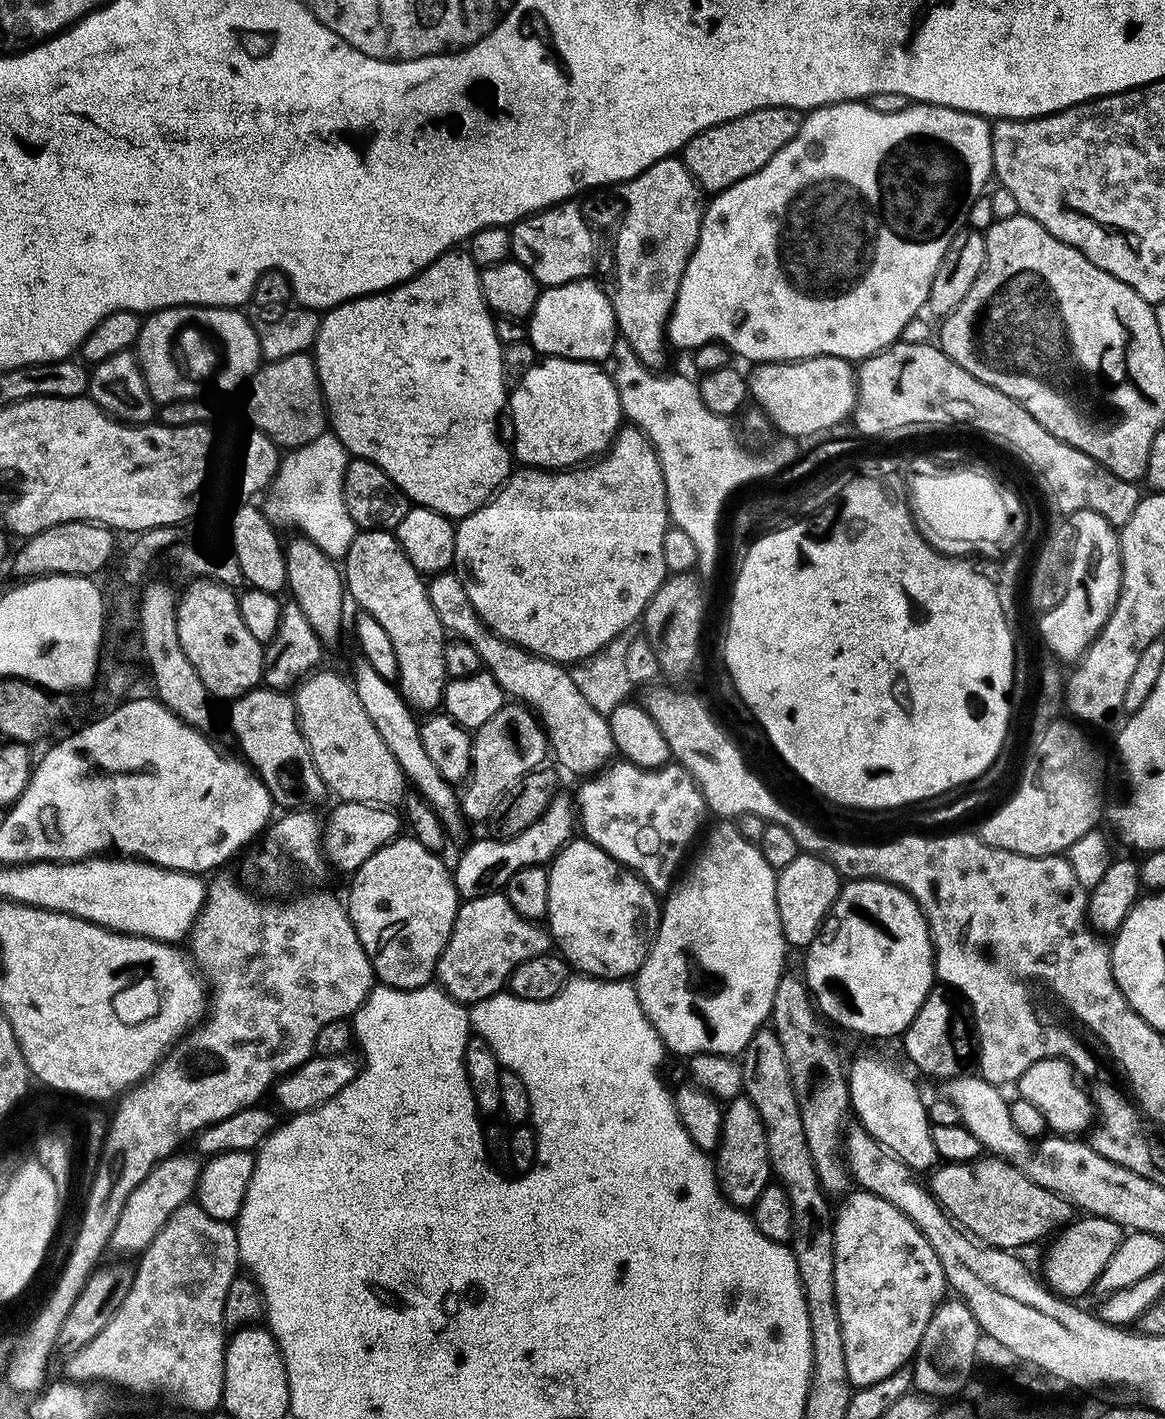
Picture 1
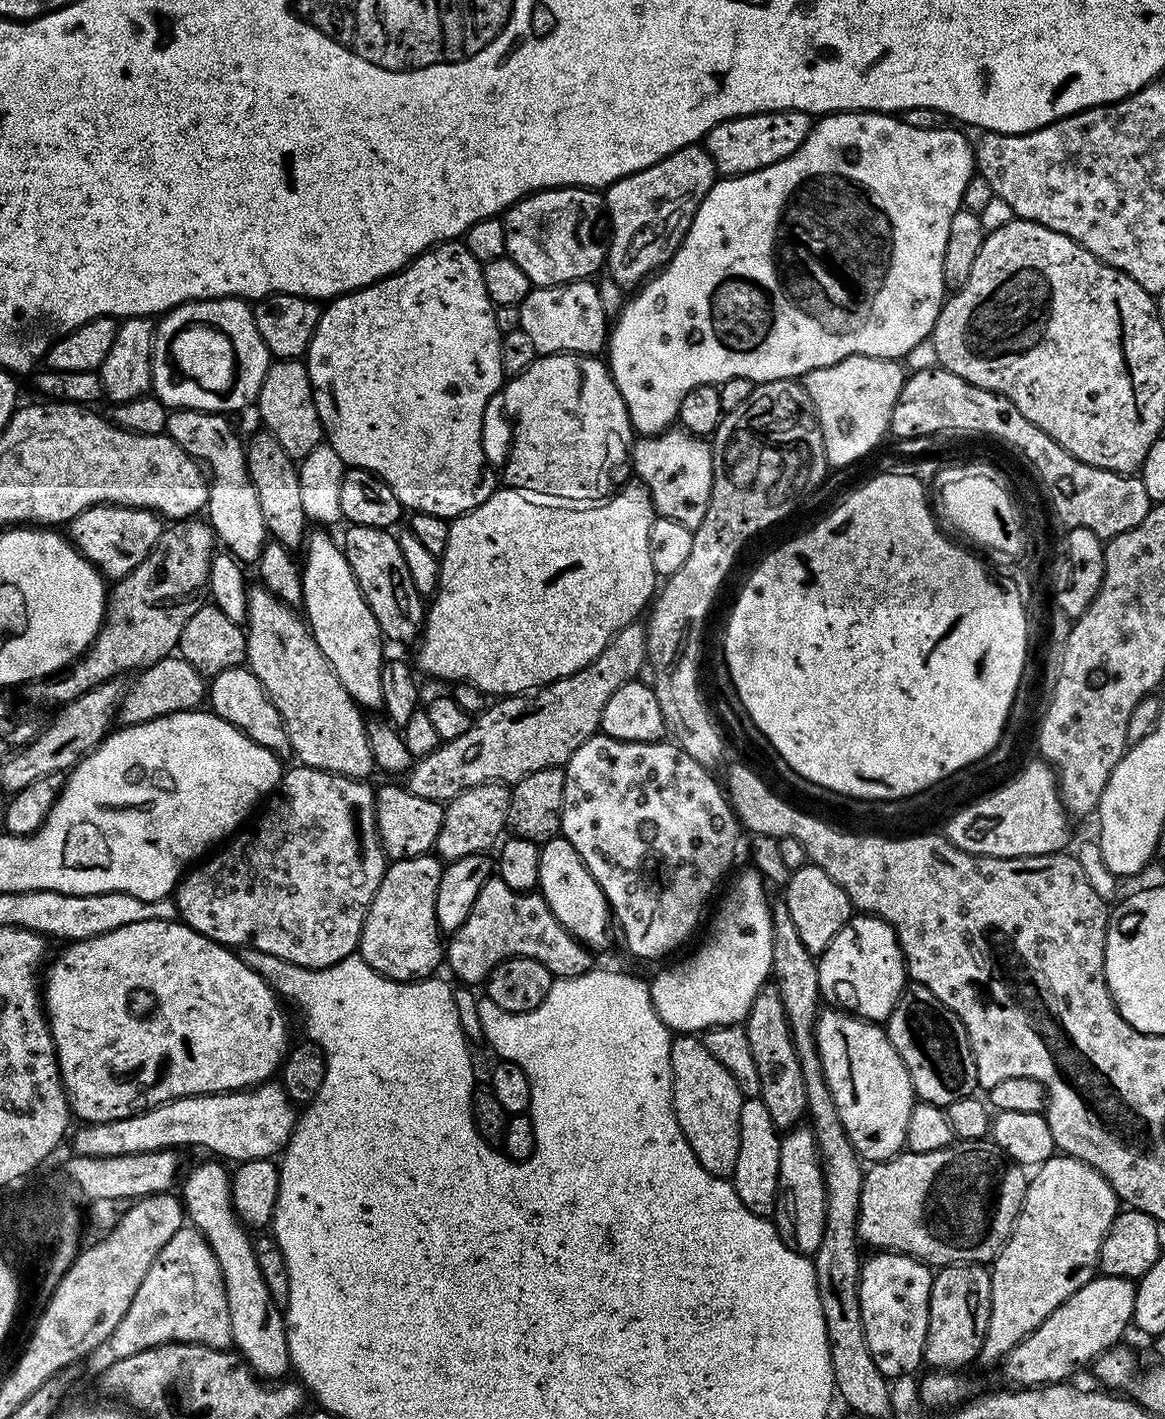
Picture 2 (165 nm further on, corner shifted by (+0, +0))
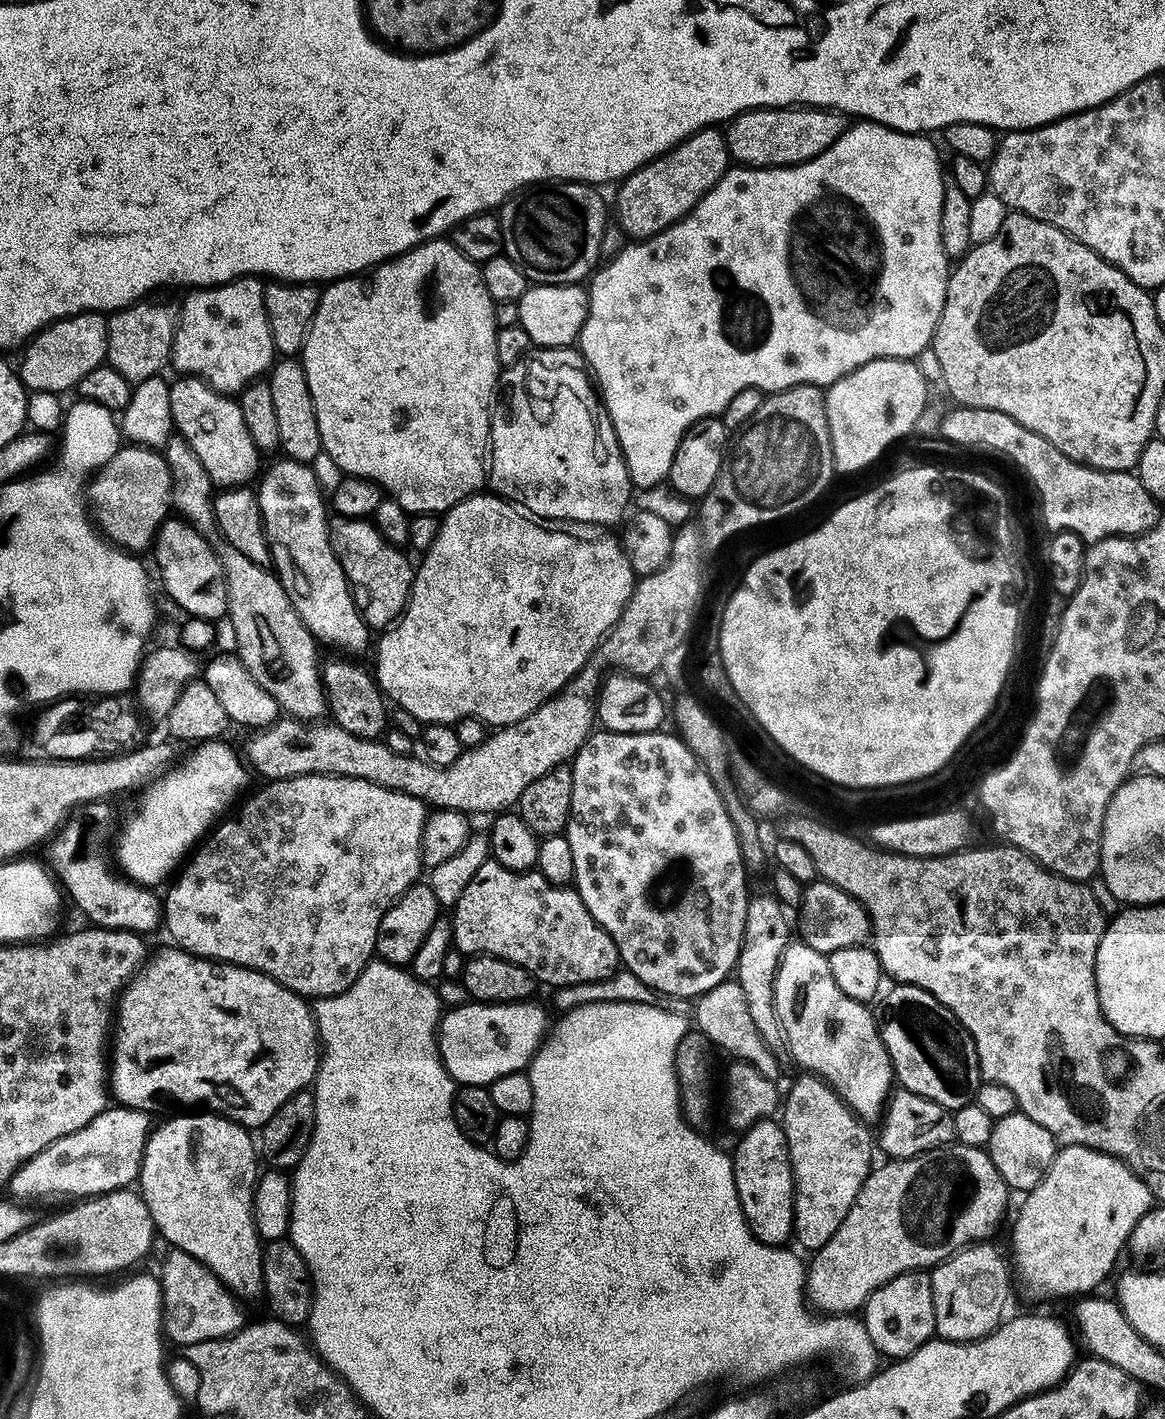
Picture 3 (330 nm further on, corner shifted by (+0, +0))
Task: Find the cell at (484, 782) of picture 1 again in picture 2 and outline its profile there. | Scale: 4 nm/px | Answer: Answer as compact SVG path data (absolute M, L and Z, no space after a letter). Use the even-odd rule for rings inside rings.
M493 782L462 790L454 799L447 801L442 830L436 839L435 855L441 861L451 862L470 854L488 852L491 844L495 845L505 835L509 795L509 789L503 783Z

